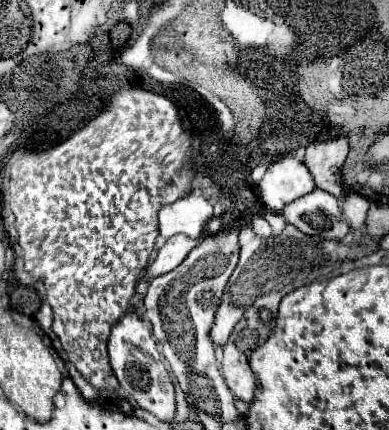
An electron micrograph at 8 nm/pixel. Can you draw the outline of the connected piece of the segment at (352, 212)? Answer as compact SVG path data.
M349 193L343 201L343 215L347 217L347 221L351 223L353 229L363 229L365 227L365 219L367 219L367 211L369 211L369 201L359 195L359 193Z

